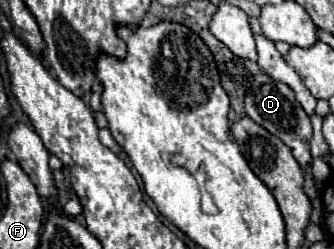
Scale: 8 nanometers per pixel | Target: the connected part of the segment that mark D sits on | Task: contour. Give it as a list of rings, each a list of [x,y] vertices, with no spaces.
[[[266,73],[254,75],[252,85],[244,97],[244,109],[252,121],[256,121],[264,129],[268,129],[272,135],[280,137],[292,149],[292,153],[294,153],[296,161],[302,165],[302,169],[310,163],[312,157],[310,157],[308,143],[312,137],[312,123],[310,123],[310,117],[304,113],[304,109],[300,107],[300,103],[296,101],[296,93],[292,93],[292,89],[288,89],[288,85],[268,77]]]

